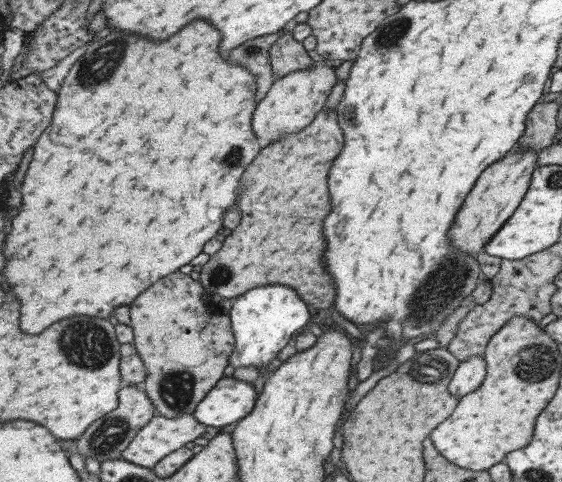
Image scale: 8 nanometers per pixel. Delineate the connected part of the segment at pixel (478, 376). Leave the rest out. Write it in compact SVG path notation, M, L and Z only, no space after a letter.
M474 355L467 361L460 362L449 383L449 393L455 397L463 397L463 395L475 391L483 383L485 373L486 363L481 355Z

